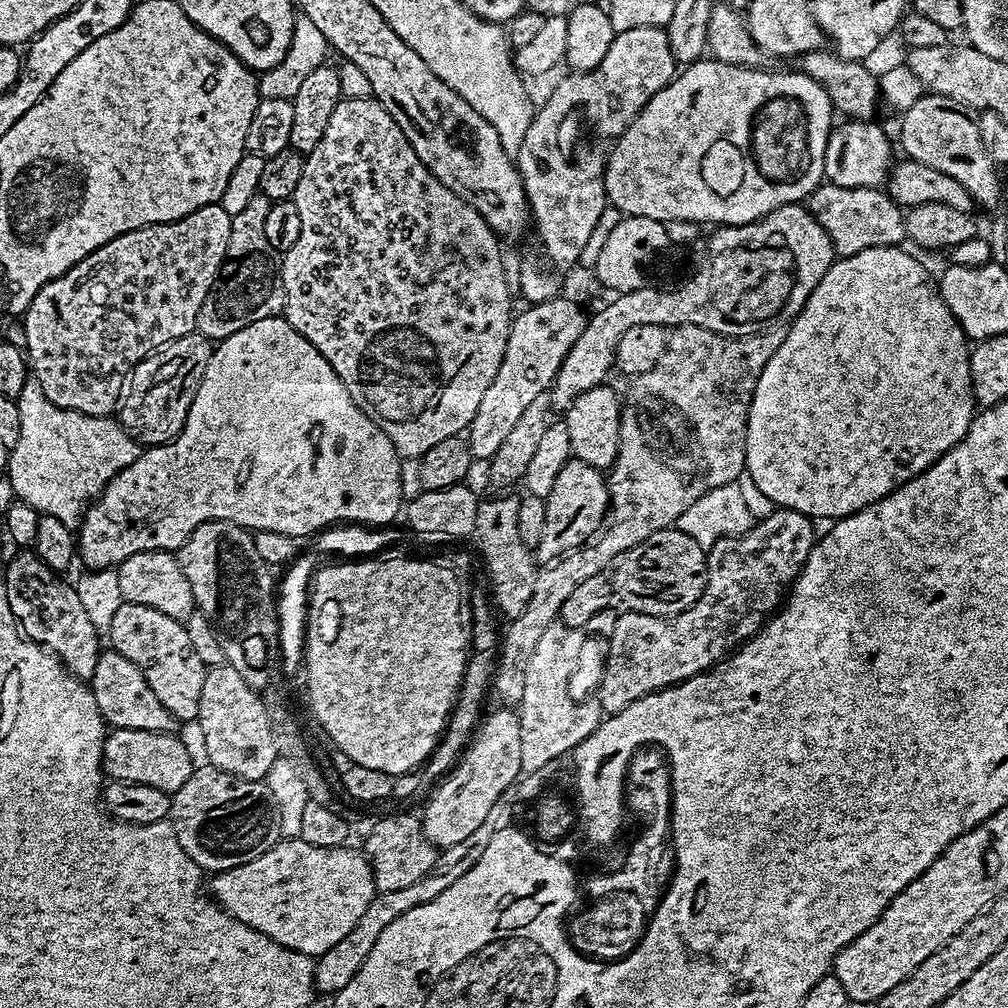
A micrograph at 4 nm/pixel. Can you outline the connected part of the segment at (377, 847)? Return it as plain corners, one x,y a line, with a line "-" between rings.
396,814
380,819
369,832
362,848
372,867
379,893
412,886
435,869
433,867
440,855
436,845
426,838
423,821
412,814

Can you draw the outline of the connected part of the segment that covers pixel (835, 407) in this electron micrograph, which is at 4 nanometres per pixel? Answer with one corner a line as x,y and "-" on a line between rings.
874,246
858,254
833,259
830,270
822,274
822,282
814,286
802,310
787,325
782,346
778,346
778,354
774,354
774,358
766,362
766,370
762,370
762,378
758,378
758,386
754,390
754,398
748,411
746,471
754,478
758,490
762,490
762,494
766,494
766,498
770,498
776,508
798,510
817,521
837,521
853,516
858,510
889,496
907,480
913,480
919,472
925,472
931,464
959,444
960,439
968,433
968,427
972,425
974,401
968,361
970,341
954,314
950,314
944,299
940,297
940,289
934,276
902,249
900,246

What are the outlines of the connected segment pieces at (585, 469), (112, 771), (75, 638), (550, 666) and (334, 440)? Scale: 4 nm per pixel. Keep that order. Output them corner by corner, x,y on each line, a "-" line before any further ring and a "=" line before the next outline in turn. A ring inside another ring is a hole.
569,458
566,466
558,470
558,479
554,482
554,490
545,499
546,523
542,542
534,550
534,556
541,565
547,566
576,551
589,543
601,531
610,512
608,502
608,486
601,469
586,466
586,462
=
112,728
104,739
104,771
112,780
158,786
158,790
173,793
190,778
194,761
188,748
171,732
=
16,550
13,553
2,576
12,619
27,639
53,652
73,676
85,682
91,681
94,666
102,651
102,636
86,615
75,587
71,583
67,584
63,575
52,572
36,552
=
559,622
548,627
538,641
530,666
526,666
526,690
518,705
520,729
522,730
521,773
540,774
547,764
559,756
571,753
602,723
602,713
595,699
579,704
568,693
568,683
576,672
576,663
584,652
586,636
579,628
567,628
=
280,316
262,318
262,322
254,322
246,326
246,330
238,330
238,334
230,334
230,338
219,341
213,347
212,357
206,366
206,374
198,386
198,394
190,406
190,414
186,418
184,428
168,444
157,444
141,451
140,456
130,466
117,472
111,480
103,485
104,493
97,498
96,504
83,509
82,519
78,524
78,560
88,570
118,566
126,558
139,552
171,552
182,547
186,538
202,522
225,520
251,530
253,533
262,530
274,530
278,534
297,538
311,537
329,526
341,522
351,522
361,526
388,526
396,515
402,512
402,486
400,485
401,457
390,438
375,424
357,404
352,401
346,386
334,374
334,370
318,354
318,350
306,338
302,338

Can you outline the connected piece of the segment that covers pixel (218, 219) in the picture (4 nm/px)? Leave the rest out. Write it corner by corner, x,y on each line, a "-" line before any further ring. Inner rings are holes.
219,202
207,204
174,222
147,224
118,234
70,270
46,282
22,314
23,347
44,397
68,412
111,417
133,366
164,345
196,331
198,310
202,310
224,261
231,221
232,216

